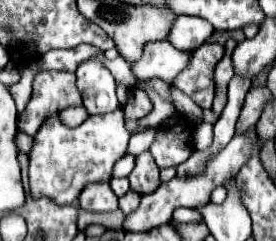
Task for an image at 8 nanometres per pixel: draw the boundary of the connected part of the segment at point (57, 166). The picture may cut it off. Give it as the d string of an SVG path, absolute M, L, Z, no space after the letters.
M115 109L105 115L91 115L75 129L61 125L59 117L51 117L37 133L29 153L29 185L33 197L49 197L57 205L71 205L87 183L109 181L117 159L125 155L129 133L123 123L123 111Z

